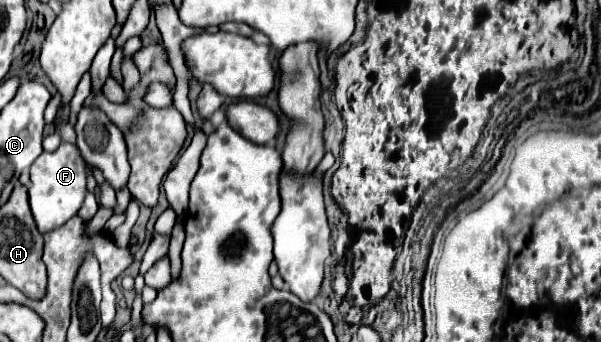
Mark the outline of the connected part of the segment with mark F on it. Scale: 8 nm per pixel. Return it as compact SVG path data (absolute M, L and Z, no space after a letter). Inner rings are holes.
M62 141L54 153L42 153L30 167L30 207L40 233L48 233L72 219L82 207L86 193L86 161L80 151Z

